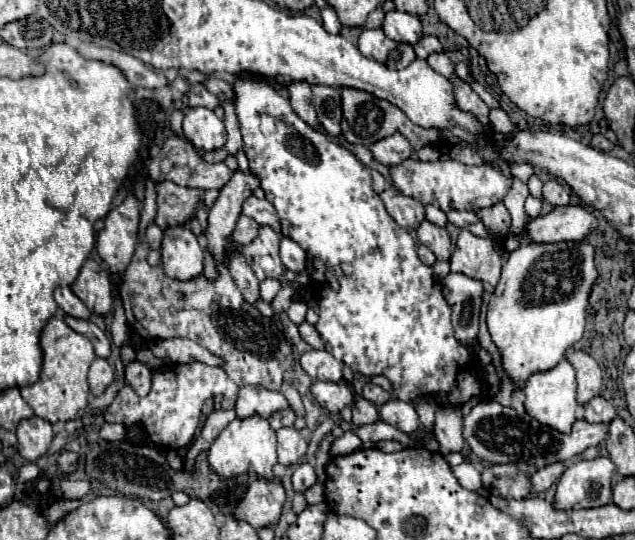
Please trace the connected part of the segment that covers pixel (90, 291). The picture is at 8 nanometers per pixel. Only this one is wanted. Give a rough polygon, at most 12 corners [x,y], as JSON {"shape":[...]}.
{"shape":[[86,259],[72,283],[76,297],[96,315],[112,309],[110,273]]}

